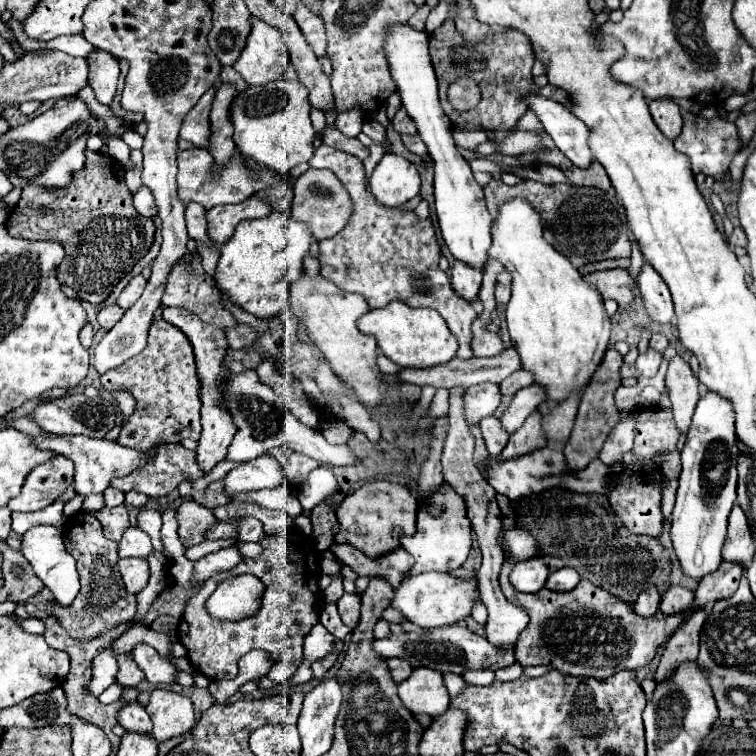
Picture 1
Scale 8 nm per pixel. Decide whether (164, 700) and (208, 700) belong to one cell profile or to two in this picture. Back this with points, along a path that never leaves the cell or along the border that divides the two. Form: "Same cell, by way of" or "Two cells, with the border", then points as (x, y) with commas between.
Two cells, with the border (168, 688), (169, 690), (179, 693), (180, 695), (184, 695), (184, 697), (188, 697), (188, 699), (192, 701), (192, 703), (194, 704), (196, 723)

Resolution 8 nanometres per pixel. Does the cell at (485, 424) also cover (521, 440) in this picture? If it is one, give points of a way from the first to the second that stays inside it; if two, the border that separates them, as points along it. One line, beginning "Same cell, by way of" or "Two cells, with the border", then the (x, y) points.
Two cells, with the border (495, 459), (498, 455), (500, 455), (500, 453), (504, 450), (504, 447), (506, 447), (506, 445), (508, 444), (508, 441), (510, 440), (510, 434)

